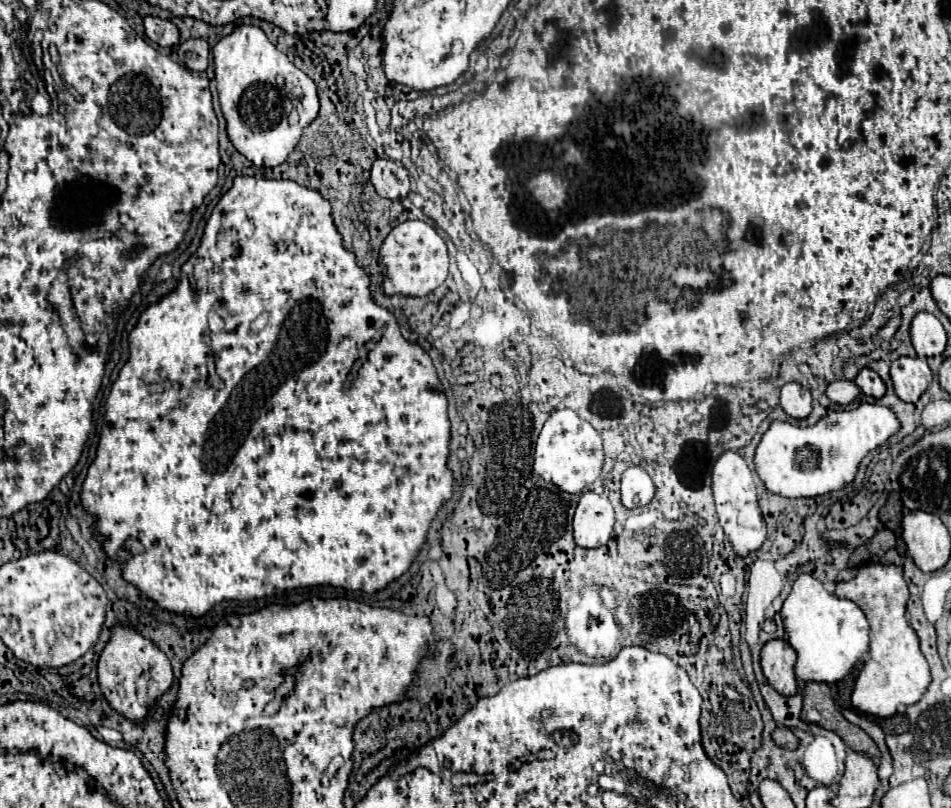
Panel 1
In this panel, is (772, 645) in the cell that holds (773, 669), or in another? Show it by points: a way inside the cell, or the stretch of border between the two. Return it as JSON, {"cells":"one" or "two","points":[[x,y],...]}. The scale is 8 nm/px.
{"cells":"one","points":[[778,667]]}

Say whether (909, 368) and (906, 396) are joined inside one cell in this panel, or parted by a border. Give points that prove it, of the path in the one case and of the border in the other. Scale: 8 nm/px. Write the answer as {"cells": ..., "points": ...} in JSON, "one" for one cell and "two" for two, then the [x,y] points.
{"cells":"one","points":[[902,387]]}

